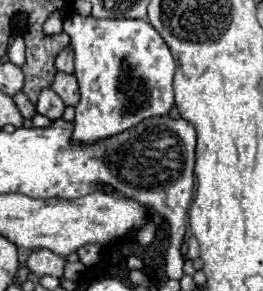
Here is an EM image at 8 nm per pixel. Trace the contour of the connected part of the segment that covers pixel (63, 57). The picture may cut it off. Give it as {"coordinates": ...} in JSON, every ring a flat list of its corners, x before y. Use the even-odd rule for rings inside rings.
{"coordinates":[[67,46,59,52,57,60,55,60,55,66,57,70,63,70,63,72,73,72,73,48]]}

